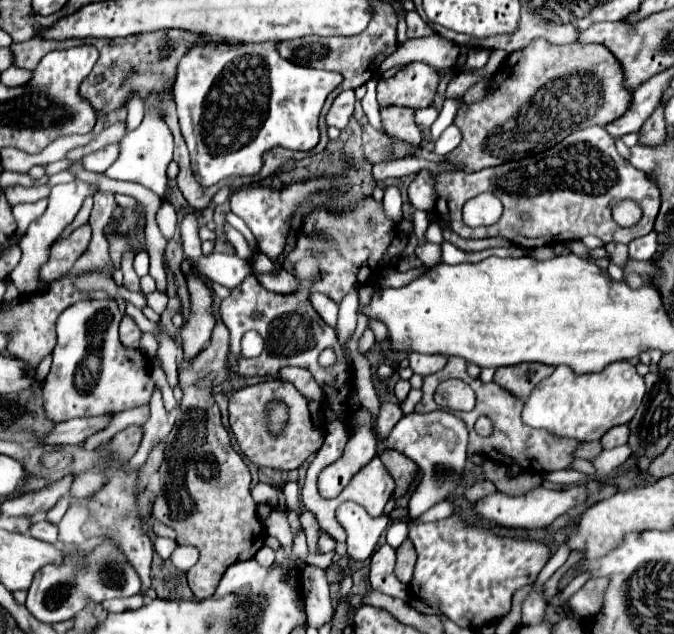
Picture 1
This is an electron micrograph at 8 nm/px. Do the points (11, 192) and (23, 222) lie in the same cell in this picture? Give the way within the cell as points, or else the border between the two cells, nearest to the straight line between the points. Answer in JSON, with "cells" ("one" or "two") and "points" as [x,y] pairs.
{"cells":"two","points":[[13,208],[16,205],[22,203],[36,203],[36,201],[40,201],[40,199],[49,198]]}

